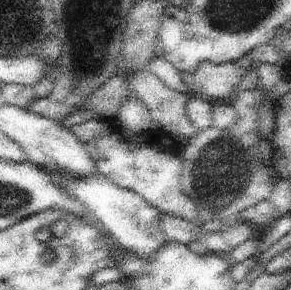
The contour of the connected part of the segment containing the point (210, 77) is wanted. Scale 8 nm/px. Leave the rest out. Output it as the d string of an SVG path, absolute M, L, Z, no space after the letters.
M204 62L192 74L192 94L210 96L210 98L228 98L238 90L238 82L244 76L244 70L238 64L212 64Z

